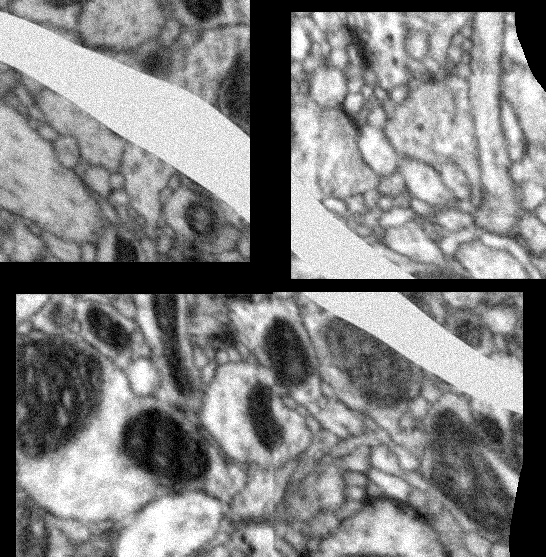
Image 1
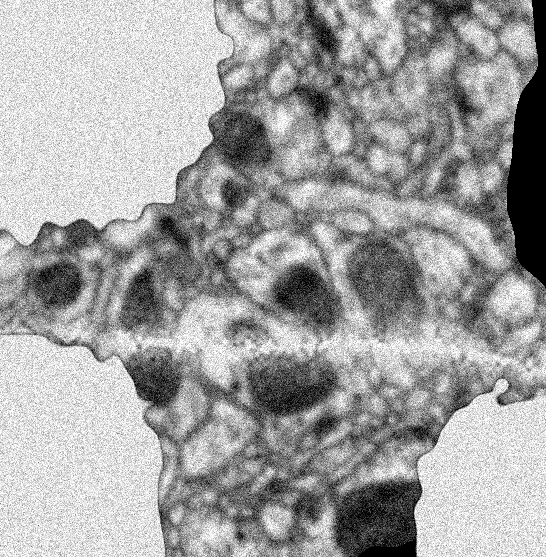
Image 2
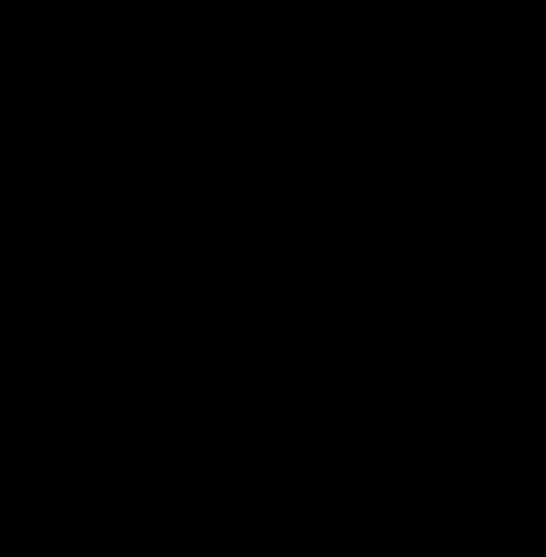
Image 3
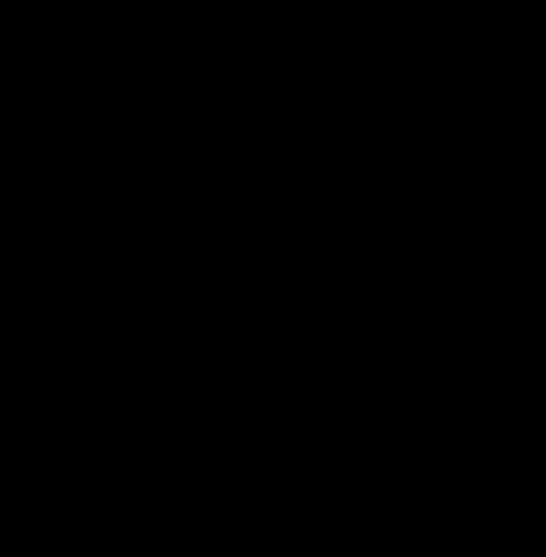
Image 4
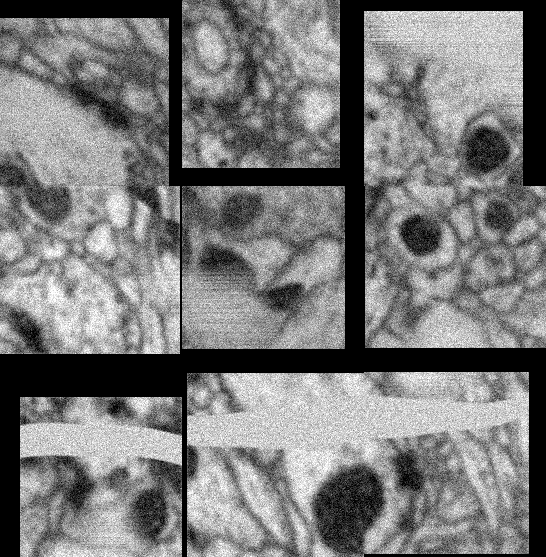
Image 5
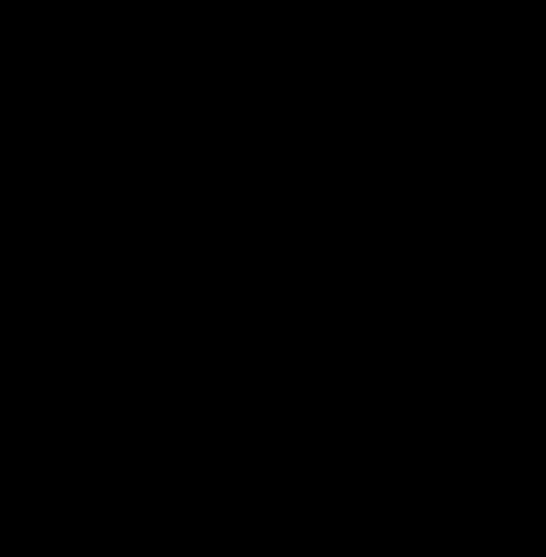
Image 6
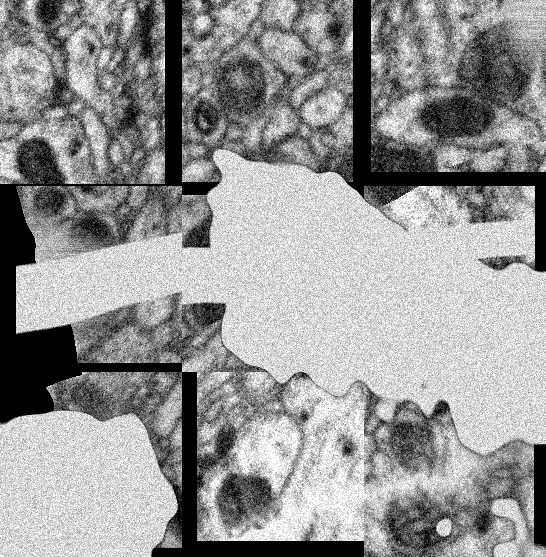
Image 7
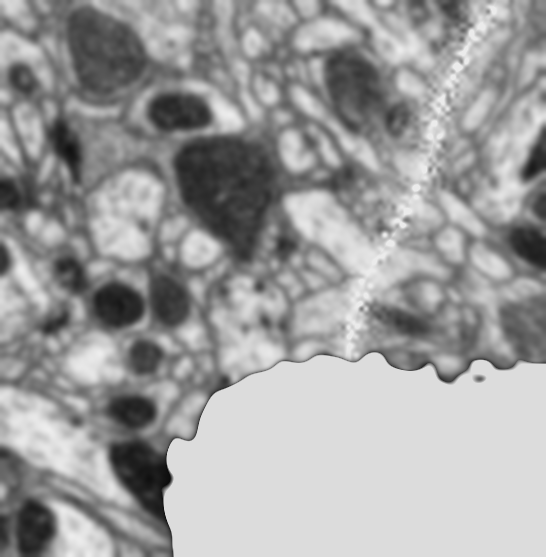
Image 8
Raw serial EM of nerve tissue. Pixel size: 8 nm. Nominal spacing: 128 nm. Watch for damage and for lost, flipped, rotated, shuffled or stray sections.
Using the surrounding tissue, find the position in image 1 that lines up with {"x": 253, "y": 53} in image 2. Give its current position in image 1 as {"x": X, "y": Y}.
{"x": 295, "y": 49}

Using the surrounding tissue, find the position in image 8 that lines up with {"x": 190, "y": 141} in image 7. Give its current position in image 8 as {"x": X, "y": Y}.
{"x": 402, "y": 153}

